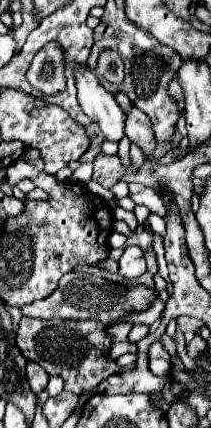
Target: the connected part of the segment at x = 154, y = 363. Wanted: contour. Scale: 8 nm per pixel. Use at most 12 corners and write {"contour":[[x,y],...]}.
{"contour":[[164,359],[149,360],[150,371],[165,376],[172,364]]}

